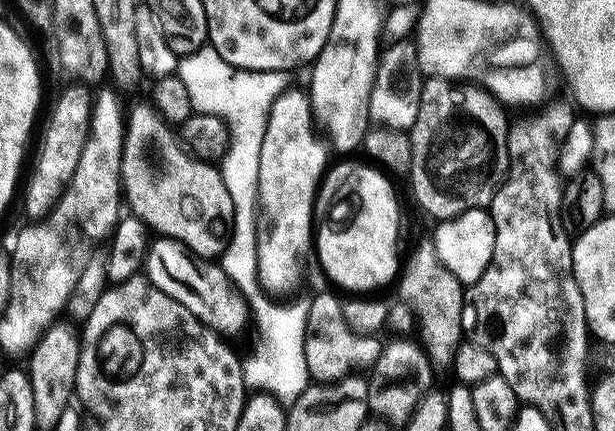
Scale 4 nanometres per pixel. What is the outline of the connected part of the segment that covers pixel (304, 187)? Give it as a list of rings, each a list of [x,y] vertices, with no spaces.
[[[303,89],[285,90],[270,108],[258,160],[258,276],[269,295],[288,294],[298,289],[304,278],[304,261],[314,250],[312,209],[316,206],[320,177],[328,166],[328,154],[329,147],[314,129],[307,93]]]

